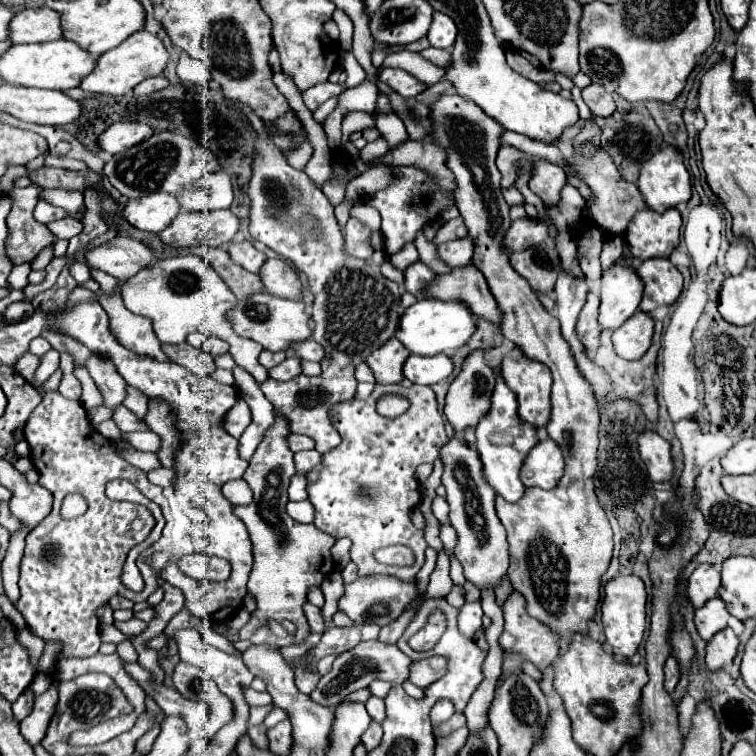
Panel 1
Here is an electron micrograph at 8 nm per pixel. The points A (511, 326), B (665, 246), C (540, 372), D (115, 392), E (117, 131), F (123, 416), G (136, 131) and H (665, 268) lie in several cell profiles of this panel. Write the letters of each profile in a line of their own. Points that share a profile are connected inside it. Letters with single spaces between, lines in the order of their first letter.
A
B
C
D
E G
F
H

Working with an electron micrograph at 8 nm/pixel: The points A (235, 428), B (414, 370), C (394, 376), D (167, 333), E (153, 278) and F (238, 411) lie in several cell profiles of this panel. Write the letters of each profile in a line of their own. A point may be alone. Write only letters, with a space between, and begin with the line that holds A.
A F
B
C
D E

